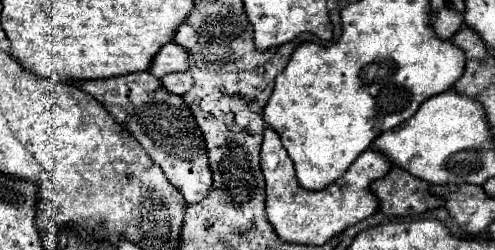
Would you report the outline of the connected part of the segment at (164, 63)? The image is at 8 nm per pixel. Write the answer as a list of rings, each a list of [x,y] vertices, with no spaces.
[[[168,42],[160,48],[160,52],[152,58],[152,64],[148,68],[150,74],[154,74],[156,78],[162,78],[170,72],[184,72],[188,70],[188,52],[184,48],[180,48],[174,42]]]

